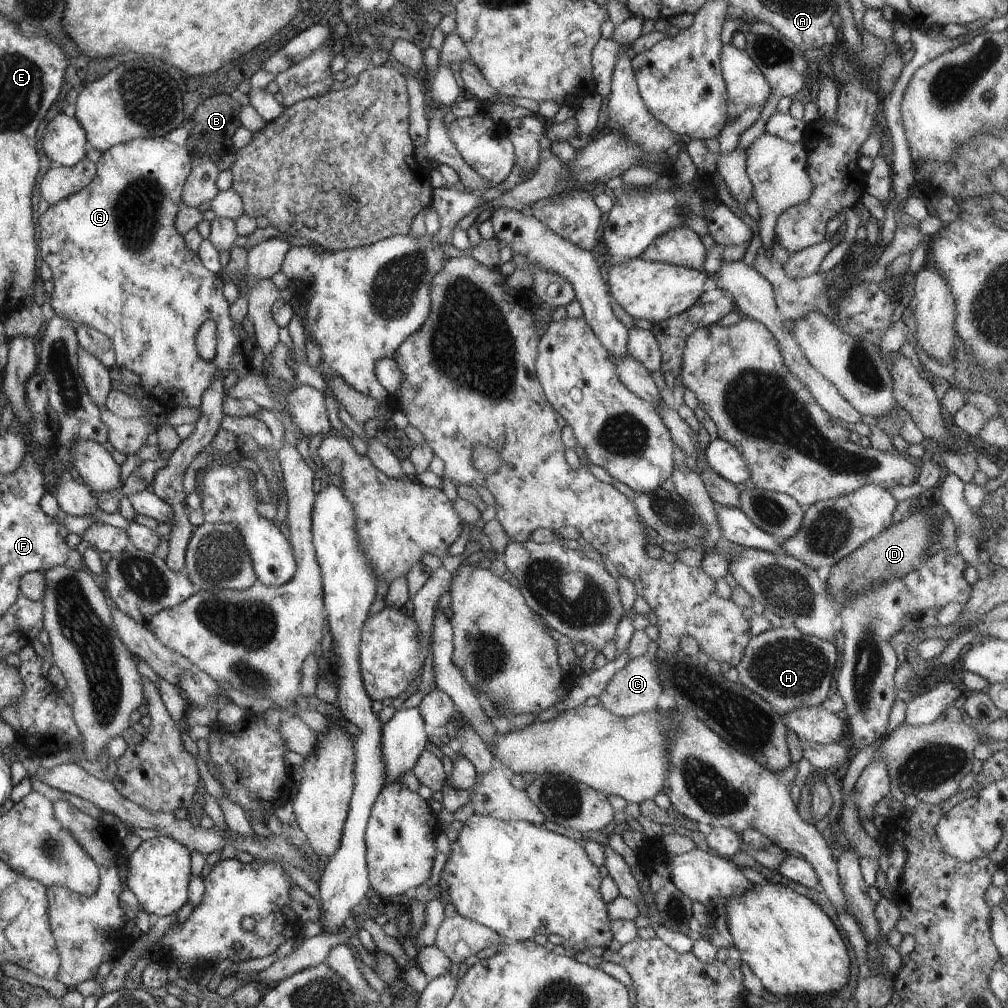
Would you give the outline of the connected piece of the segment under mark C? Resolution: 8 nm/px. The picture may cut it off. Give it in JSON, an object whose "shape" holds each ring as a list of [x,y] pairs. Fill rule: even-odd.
{"shape":[[[652,643],[646,654],[630,660],[622,670],[616,672],[612,680],[608,682],[604,693],[598,696],[598,705],[610,710],[611,714],[624,716],[624,718],[658,707],[658,698],[664,692],[660,682],[660,664],[656,664],[658,649],[656,644]]]}

